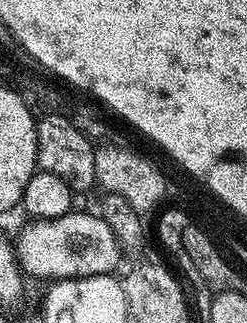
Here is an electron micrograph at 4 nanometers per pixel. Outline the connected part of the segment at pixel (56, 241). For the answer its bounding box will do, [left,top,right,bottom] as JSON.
[16,210,124,281]

